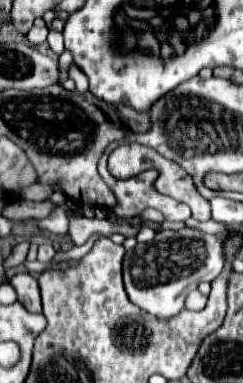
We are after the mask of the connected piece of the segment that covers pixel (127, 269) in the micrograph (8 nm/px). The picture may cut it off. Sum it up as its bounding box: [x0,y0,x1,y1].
[123,228,223,318]

